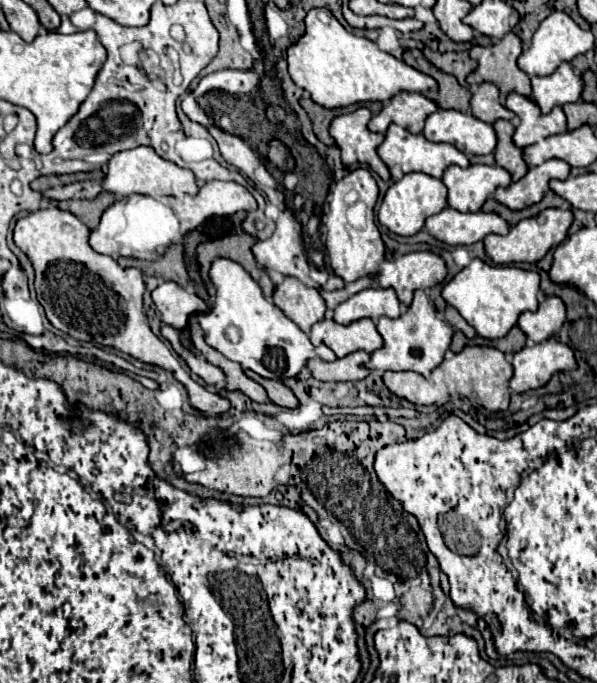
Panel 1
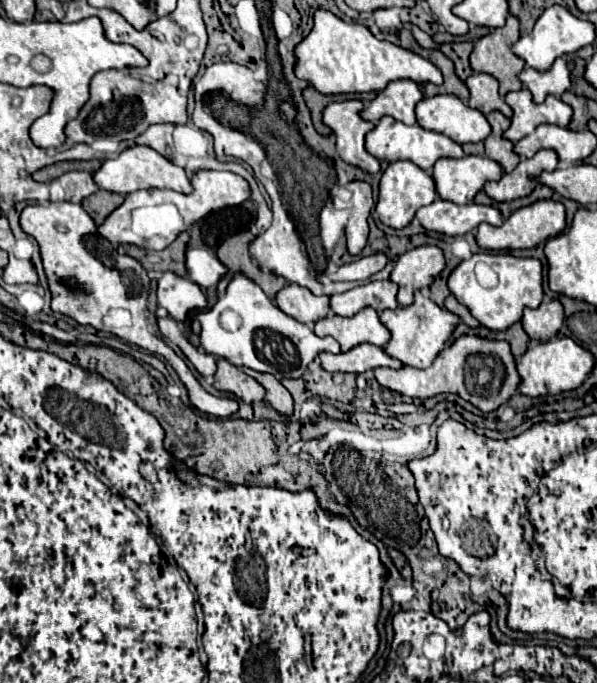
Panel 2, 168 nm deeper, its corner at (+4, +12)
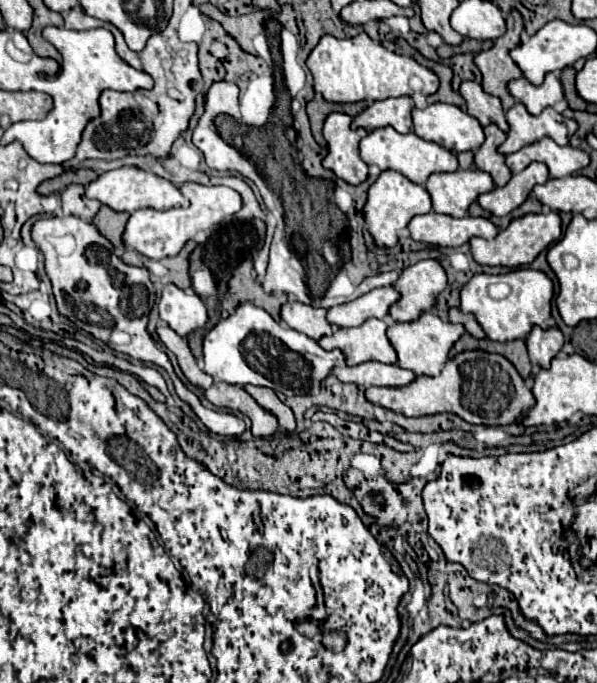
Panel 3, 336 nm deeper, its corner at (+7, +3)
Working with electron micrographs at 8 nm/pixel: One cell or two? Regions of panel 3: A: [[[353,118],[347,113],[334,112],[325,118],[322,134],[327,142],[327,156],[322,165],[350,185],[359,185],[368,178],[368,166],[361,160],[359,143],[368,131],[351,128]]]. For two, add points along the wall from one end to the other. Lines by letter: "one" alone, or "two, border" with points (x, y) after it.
A: one

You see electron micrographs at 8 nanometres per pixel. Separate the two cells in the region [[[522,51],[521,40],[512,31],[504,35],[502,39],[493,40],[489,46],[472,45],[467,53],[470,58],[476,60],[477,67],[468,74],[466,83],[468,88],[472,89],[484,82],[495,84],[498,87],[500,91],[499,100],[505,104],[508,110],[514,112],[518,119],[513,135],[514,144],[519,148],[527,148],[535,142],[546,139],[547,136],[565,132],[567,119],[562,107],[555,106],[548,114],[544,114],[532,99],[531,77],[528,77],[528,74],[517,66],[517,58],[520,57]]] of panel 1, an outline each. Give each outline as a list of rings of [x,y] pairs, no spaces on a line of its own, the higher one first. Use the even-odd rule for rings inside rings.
[[[512,31],[504,35],[502,39],[493,40],[493,43],[489,46],[472,45],[472,48],[467,53],[470,58],[476,60],[477,67],[466,78],[468,88],[474,89],[484,82],[495,84],[500,91],[499,100],[503,104],[510,92],[517,92],[522,96],[531,97],[531,77],[528,77],[528,74],[517,66],[517,58],[520,57],[522,51],[521,40]]]
[[[510,92],[504,104],[517,116],[513,140],[519,148],[527,148],[547,136],[567,130],[567,119],[560,106],[555,106],[548,114],[544,114],[532,97],[522,96],[517,92]]]

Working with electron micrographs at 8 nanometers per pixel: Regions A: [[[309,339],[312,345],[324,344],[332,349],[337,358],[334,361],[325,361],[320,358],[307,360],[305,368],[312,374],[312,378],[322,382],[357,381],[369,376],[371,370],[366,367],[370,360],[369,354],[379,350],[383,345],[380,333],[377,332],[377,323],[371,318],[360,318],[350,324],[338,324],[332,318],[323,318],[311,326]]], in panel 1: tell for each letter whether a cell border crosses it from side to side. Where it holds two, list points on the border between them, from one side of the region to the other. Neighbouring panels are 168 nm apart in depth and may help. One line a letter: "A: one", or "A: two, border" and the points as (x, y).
A: two, border (368, 355), (362, 349), (356, 349), (342, 357), (337, 357)

